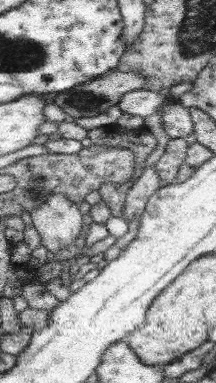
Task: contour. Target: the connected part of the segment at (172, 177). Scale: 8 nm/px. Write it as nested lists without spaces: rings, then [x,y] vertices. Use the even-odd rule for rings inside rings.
[[[185,138],[170,140],[164,156],[157,164],[164,187],[179,180],[181,169],[184,168],[185,161],[188,161],[191,147],[192,144],[187,143]]]

